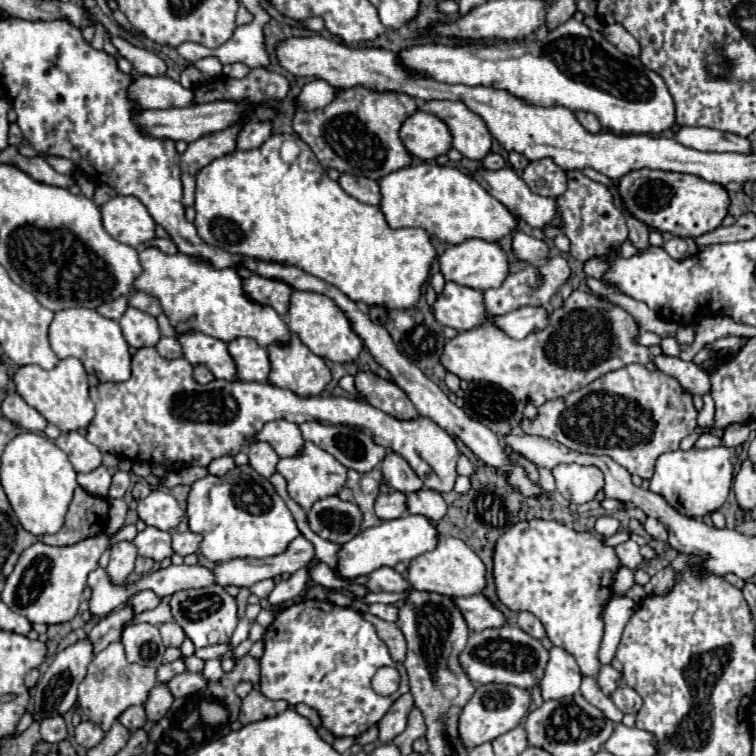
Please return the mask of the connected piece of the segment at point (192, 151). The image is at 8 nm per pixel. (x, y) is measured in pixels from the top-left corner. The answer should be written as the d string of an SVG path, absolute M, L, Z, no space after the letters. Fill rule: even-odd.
M232 124L226 130L202 136L194 142L188 144L180 168L182 168L182 182L184 182L184 196L182 196L182 204L188 208L194 204L194 178L196 178L196 170L194 170L194 162L196 168L204 168L206 164L210 164L212 160L232 154L236 150L236 136L240 134L240 126Z

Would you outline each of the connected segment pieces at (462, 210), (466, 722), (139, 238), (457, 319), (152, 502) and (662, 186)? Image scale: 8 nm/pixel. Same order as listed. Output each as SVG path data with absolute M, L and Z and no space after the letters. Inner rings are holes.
M430 162L400 168L384 176L380 180L380 196L380 210L390 228L424 228L430 236L450 244L462 244L468 238L498 242L518 224L508 208L492 198L472 176Z
M502 684L478 686L474 696L468 700L468 704L464 706L464 710L460 714L458 732L460 732L462 744L466 748L474 748L474 746L492 742L494 738L506 734L508 730L516 728L520 724L520 720L528 714L528 706L530 706L530 692L526 692L522 688L502 686Z
M116 196L100 206L104 230L128 246L138 248L154 238L154 220L146 206L134 196Z
M446 282L444 292L434 304L434 318L442 326L462 330L472 330L488 320L484 308L484 292L456 282Z
M152 490L146 498L138 500L138 516L148 526L158 530L172 530L182 520L182 508L170 492Z
M634 170L618 182L618 196L626 210L644 220L658 232L670 232L680 238L694 238L718 228L728 214L728 192L720 184L700 180L698 176L664 172L664 170Z

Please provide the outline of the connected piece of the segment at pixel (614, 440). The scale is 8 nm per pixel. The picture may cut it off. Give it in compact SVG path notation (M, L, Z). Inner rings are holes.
M628 364L616 372L608 372L594 380L592 384L570 392L564 398L548 400L538 408L538 416L534 420L524 418L520 428L524 434L540 436L548 440L556 440L570 450L586 452L586 454L604 454L614 462L624 466L630 474L638 474L640 478L650 480L654 472L654 462L662 452L678 450L682 436L686 438L696 428L696 408L692 406L692 394L686 392L680 382L660 370L648 370L642 364Z

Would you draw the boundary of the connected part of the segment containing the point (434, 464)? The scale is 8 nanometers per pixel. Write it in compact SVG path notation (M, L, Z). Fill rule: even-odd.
M140 348L132 356L132 378L128 382L106 382L100 386L90 388L90 396L96 404L96 416L94 422L88 426L88 440L96 444L102 452L112 452L116 456L126 456L128 460L136 462L148 462L148 458L154 464L164 466L166 470L180 470L188 466L208 466L212 458L220 456L234 456L242 450L242 446L250 444L252 436L270 420L284 418L288 422L308 422L316 420L320 424L336 424L336 426L348 426L356 428L364 434L368 434L376 444L390 448L392 452L400 454L410 468L416 472L416 476L424 482L426 488L434 492L450 492L454 488L456 480L456 462L458 462L458 448L450 434L442 430L436 422L420 416L416 420L396 420L382 410L352 398L334 398L334 396L314 396L314 398L300 398L290 390L276 388L268 382L228 382L228 380L214 380L206 386L200 386L192 378L192 366L184 358L166 360L162 358L156 348Z

